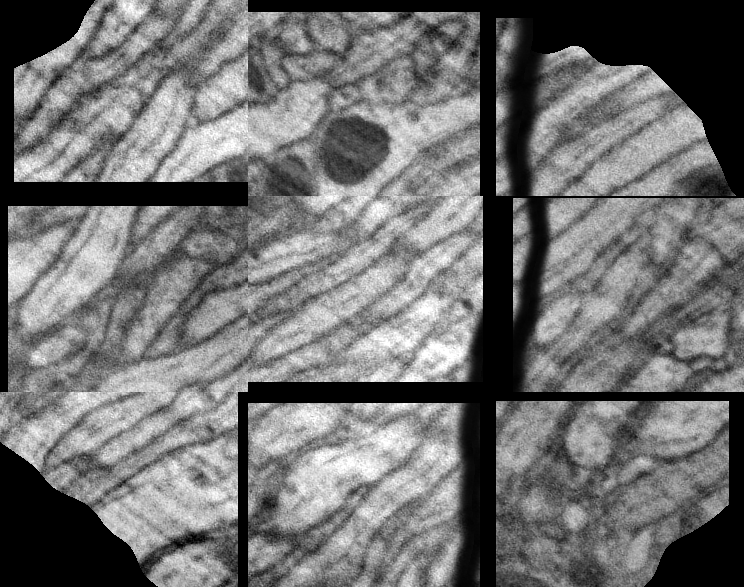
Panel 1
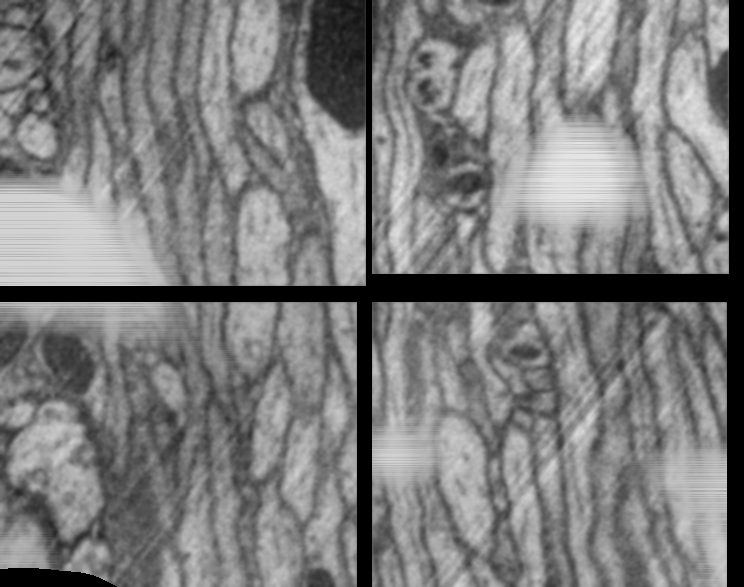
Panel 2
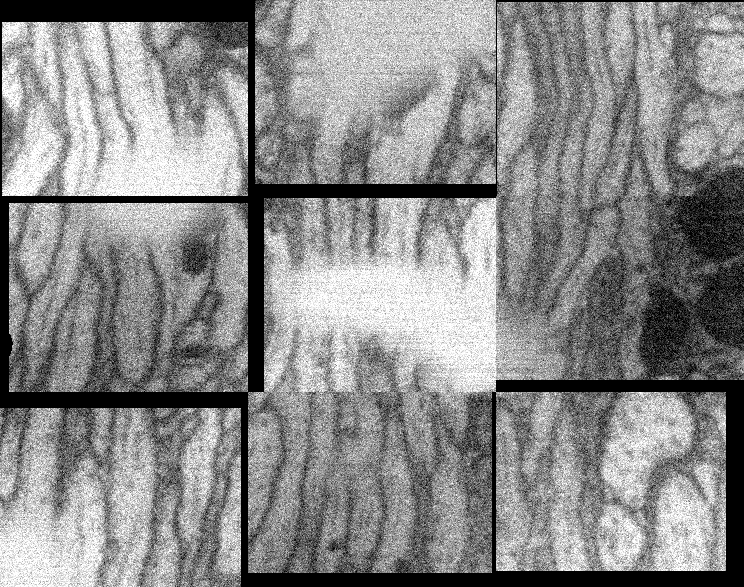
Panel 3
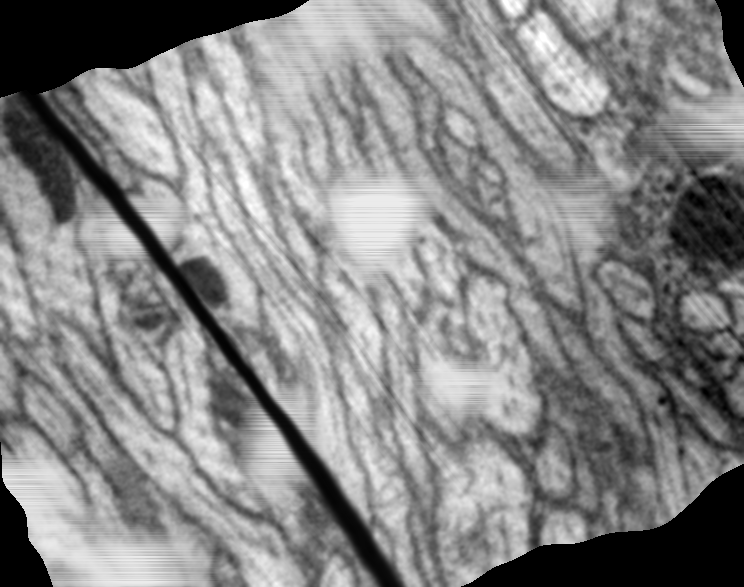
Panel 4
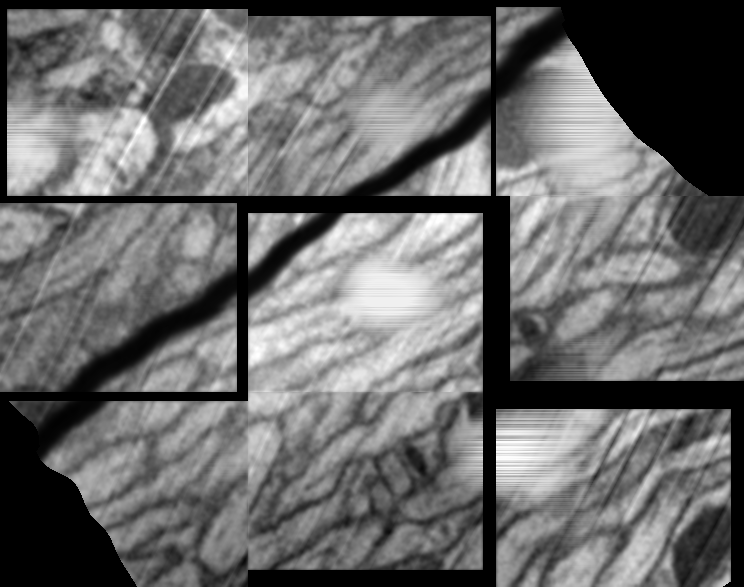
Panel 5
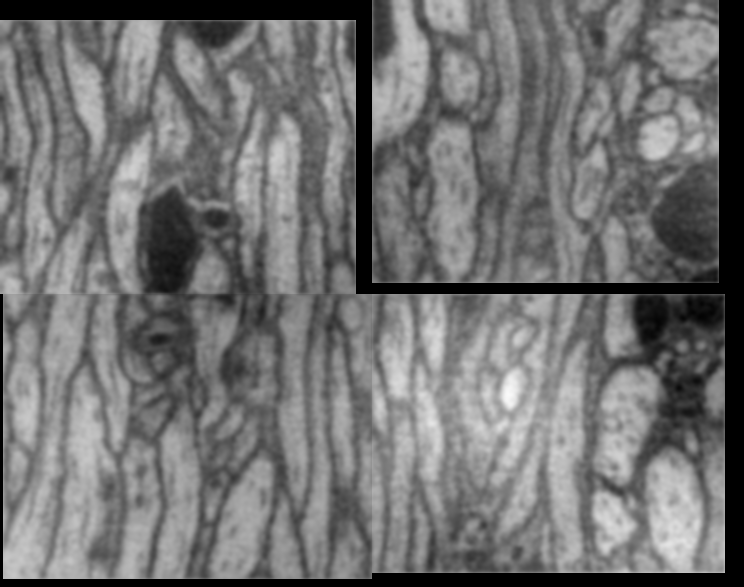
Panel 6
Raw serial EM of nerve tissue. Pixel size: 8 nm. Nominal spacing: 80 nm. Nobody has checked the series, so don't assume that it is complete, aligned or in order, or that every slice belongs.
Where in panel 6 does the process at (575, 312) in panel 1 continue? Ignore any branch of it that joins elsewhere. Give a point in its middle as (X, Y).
(514, 384)

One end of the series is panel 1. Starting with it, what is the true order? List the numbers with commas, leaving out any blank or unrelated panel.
1, 4, 6, 5, 3, 2

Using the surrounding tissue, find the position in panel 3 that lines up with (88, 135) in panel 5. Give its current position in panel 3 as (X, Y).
(664, 428)

